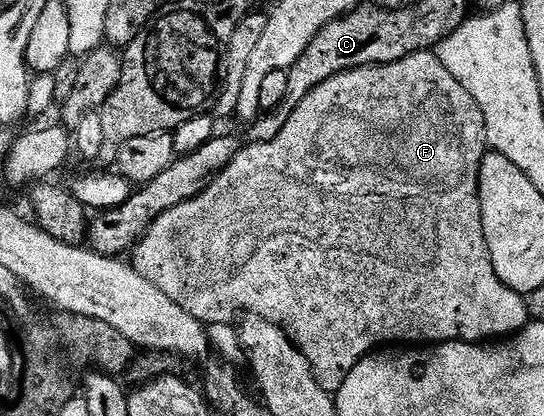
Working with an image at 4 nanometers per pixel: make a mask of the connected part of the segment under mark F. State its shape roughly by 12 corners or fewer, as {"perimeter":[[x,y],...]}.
{"perimeter":[[418,51],[310,91],[135,244],[334,393],[499,341],[481,105]]}

